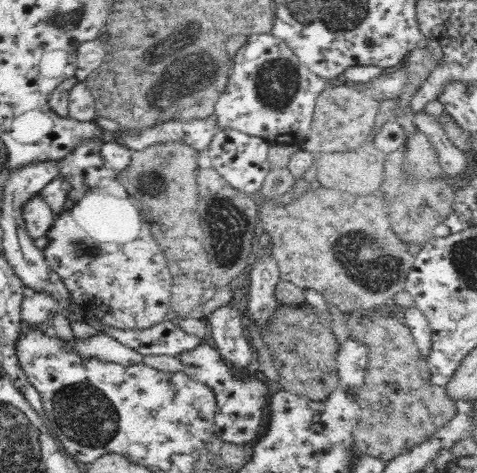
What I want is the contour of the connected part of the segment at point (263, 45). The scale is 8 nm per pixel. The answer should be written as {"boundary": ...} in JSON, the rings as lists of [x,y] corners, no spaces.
{"boundary":[[[271,33],[263,37],[255,36],[248,39],[245,45],[237,51],[233,62],[225,94],[214,102],[215,112],[212,116],[217,118],[220,128],[230,127],[250,136],[258,136],[274,145],[304,143],[314,120],[316,100],[326,89],[325,80],[313,75],[284,40],[274,37]]]}

